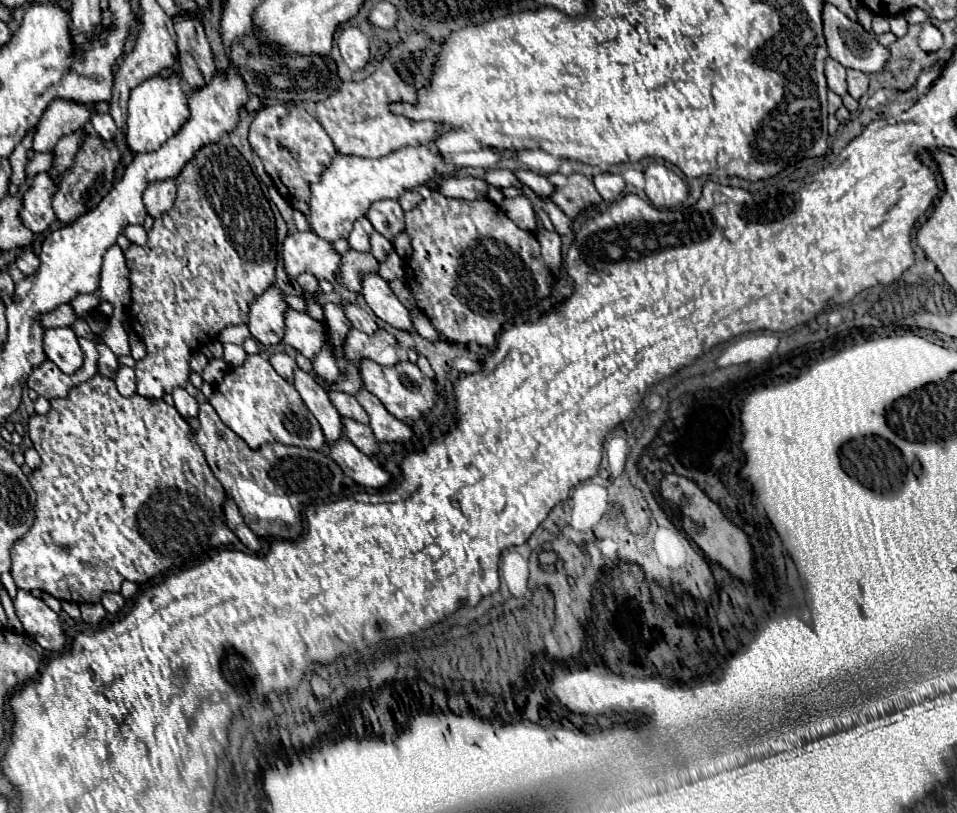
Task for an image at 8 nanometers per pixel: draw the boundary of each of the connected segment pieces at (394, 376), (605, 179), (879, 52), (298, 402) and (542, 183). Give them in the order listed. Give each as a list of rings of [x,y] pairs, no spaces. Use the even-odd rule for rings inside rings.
[[[364,358],[364,362],[360,362],[360,378],[364,378],[364,390],[374,394],[384,404],[384,408],[402,422],[418,420],[436,402],[434,380],[422,376],[420,368],[412,362],[398,362],[396,366],[388,368],[376,362],[368,362],[368,358]]]
[[[598,174],[594,176],[594,186],[606,202],[614,202],[624,190],[624,178],[616,174]]]
[[[824,4],[822,18],[824,18],[824,38],[828,44],[828,54],[834,60],[838,60],[844,68],[854,68],[854,70],[860,70],[866,74],[882,72],[882,68],[888,60],[888,48],[880,46],[872,32],[862,30],[862,38],[860,38],[860,24],[856,20],[850,20],[846,14],[842,14],[832,4]]]
[[[260,354],[248,356],[244,364],[234,370],[234,380],[226,388],[218,386],[208,402],[216,408],[222,422],[254,450],[272,442],[322,450],[324,434],[320,424],[312,418],[312,414],[308,414],[308,408],[296,388],[286,382]]]
[[[514,170],[514,176],[526,184],[530,190],[534,190],[538,196],[548,196],[552,194],[552,184],[548,180],[548,176],[542,176],[542,174],[536,174],[536,172],[530,172],[530,170]]]

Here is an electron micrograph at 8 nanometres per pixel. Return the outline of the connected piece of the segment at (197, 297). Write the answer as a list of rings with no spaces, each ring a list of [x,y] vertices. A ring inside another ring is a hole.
[[[220,144],[202,146],[176,176],[176,200],[164,218],[156,218],[144,246],[130,244],[124,250],[130,270],[130,326],[146,344],[146,358],[134,366],[138,394],[162,398],[178,386],[188,384],[190,354],[198,346],[210,344],[226,326],[248,322],[248,306],[274,282],[276,266],[276,228],[270,204],[262,192],[246,158],[234,148]]]

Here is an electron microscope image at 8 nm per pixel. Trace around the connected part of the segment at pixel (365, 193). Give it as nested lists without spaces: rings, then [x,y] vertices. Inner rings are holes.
[[[428,146],[400,148],[382,158],[356,158],[336,154],[332,164],[320,176],[320,182],[314,182],[310,186],[310,228],[326,242],[346,238],[352,230],[352,222],[364,216],[372,202],[384,198],[398,200],[406,190],[426,184],[432,178],[452,174],[452,170],[454,166],[448,164],[436,150]]]

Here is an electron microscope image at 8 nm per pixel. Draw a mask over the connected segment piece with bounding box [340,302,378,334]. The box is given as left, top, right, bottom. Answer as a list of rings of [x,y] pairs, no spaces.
[[[340,302],[340,306],[354,328],[358,328],[366,334],[372,334],[378,330],[378,324],[374,322],[374,318],[364,308],[360,308],[356,302]]]

